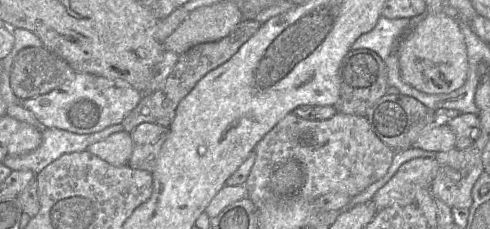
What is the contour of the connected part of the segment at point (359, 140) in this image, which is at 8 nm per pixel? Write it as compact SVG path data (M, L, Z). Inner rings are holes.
M293 113L280 120L255 146L255 162L245 187L260 209L280 200L315 200L327 193L351 198L387 173L395 152L373 132L365 116L336 113L327 120L306 120Z

